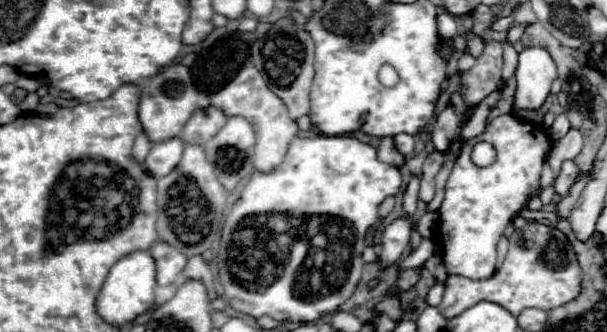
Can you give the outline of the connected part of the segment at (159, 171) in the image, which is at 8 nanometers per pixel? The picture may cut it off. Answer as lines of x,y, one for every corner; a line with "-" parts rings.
170,138
170,140
154,144
146,158
148,172
154,178
170,174
178,166
178,162
182,158
182,150
184,150
184,142
180,138

